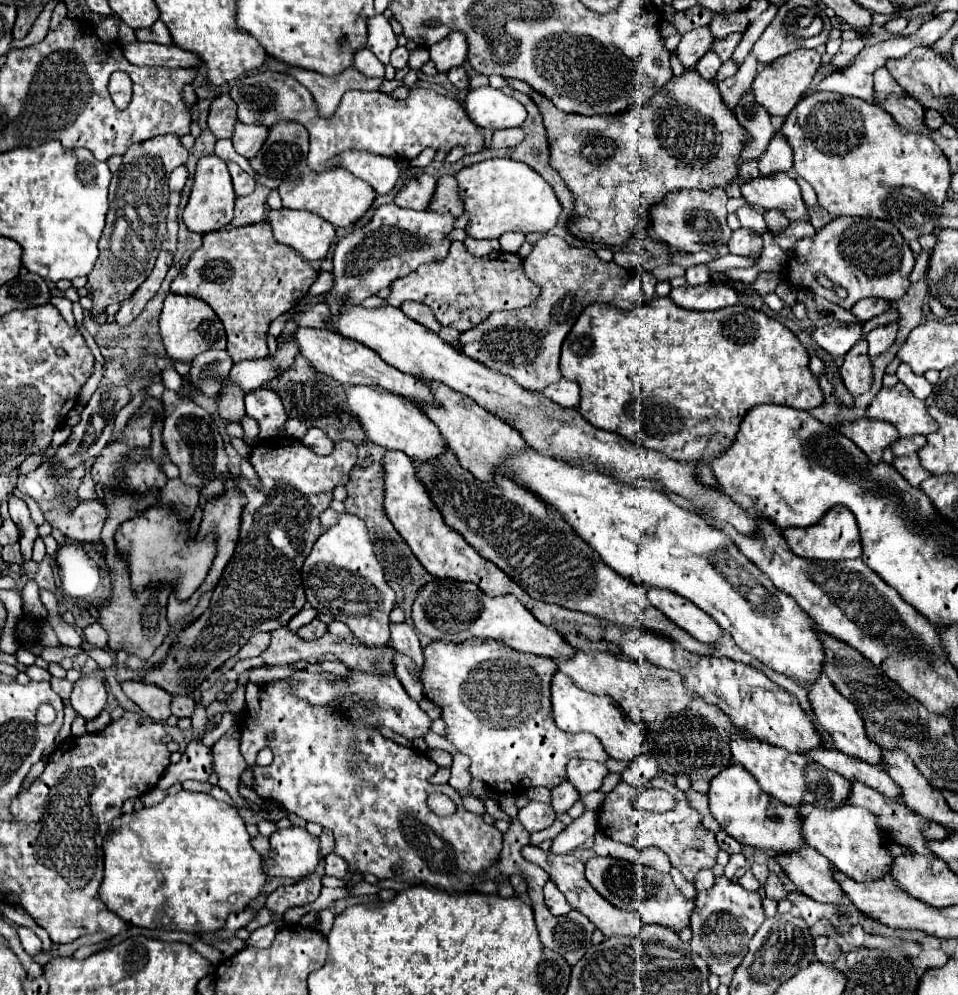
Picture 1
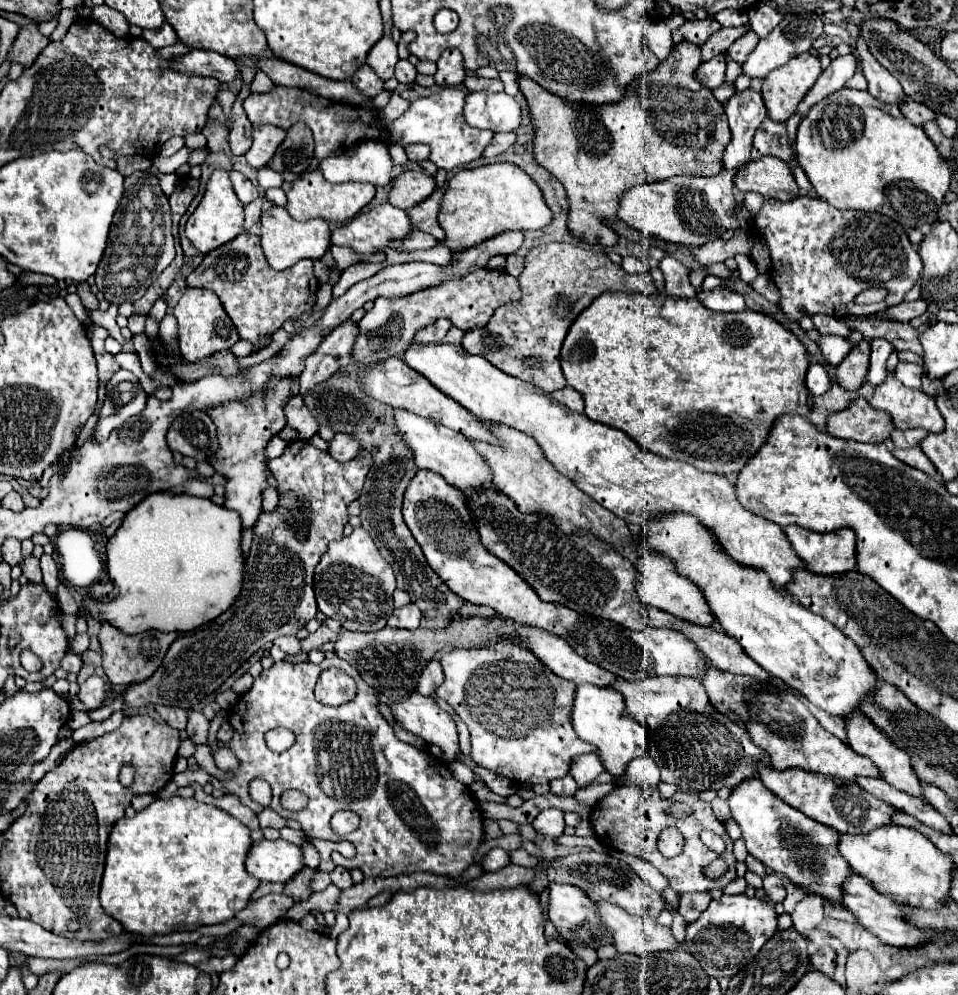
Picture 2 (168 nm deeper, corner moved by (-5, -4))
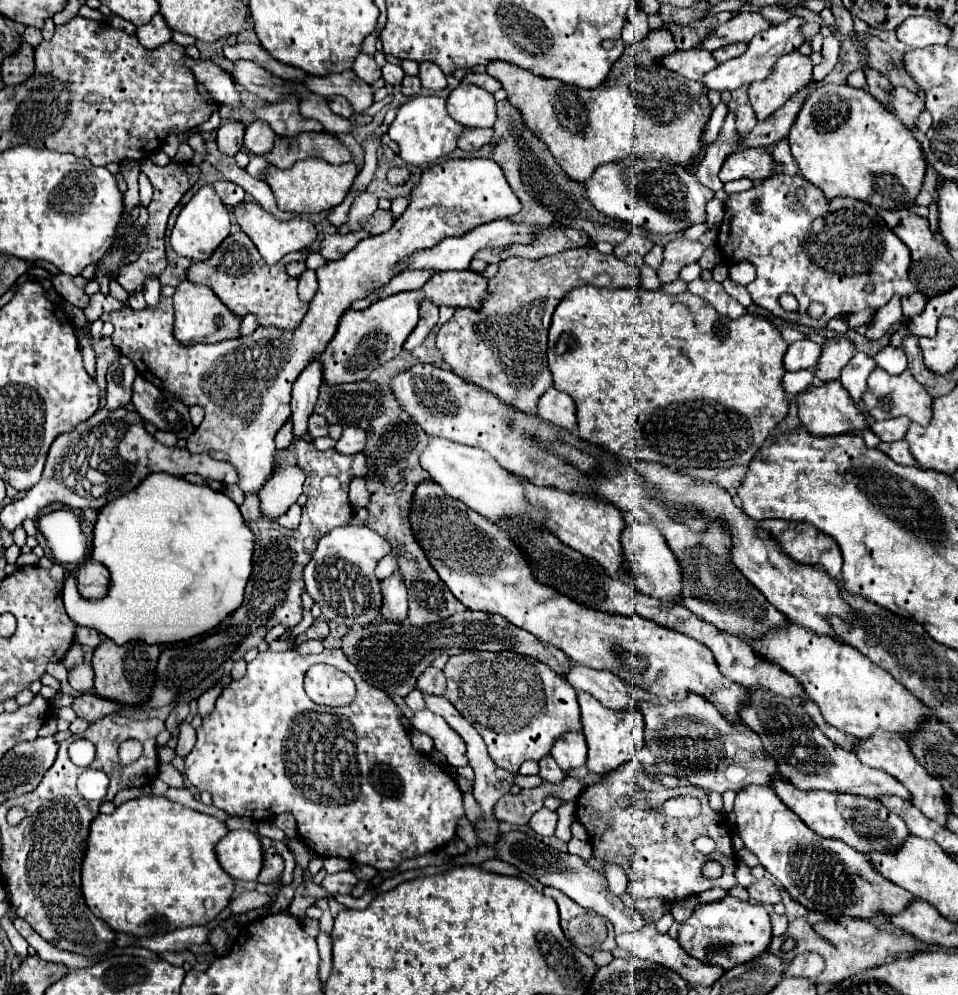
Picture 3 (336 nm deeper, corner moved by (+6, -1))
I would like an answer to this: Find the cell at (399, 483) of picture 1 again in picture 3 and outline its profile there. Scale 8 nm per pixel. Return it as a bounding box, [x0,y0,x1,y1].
[410,480,750,722]

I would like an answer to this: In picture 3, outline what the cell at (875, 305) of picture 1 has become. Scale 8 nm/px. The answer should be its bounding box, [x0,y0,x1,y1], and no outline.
[902,292,928,318]

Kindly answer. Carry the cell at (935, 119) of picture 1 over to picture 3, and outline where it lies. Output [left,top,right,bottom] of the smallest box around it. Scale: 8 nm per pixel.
[862,64,892,104]

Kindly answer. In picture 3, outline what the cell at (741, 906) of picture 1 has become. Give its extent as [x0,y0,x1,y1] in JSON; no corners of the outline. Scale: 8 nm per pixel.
[678,896,772,970]

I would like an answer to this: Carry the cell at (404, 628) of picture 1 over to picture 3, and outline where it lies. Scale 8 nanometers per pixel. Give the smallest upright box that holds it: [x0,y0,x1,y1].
[380,570,408,622]

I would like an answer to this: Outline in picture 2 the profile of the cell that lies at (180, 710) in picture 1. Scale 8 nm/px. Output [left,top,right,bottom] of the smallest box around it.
[185,711,209,745]

